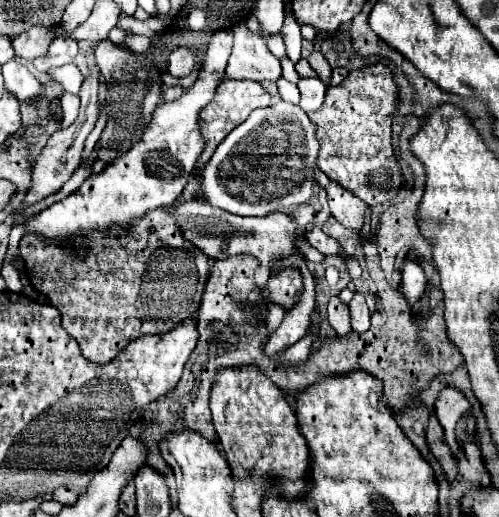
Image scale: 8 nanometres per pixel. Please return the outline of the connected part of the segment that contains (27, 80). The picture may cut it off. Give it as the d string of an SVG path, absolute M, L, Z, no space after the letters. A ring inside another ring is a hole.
M11 60L4 64L2 75L5 78L5 88L13 92L19 98L19 102L33 102L39 98L39 82L31 76L31 72L25 66L19 66L19 62Z

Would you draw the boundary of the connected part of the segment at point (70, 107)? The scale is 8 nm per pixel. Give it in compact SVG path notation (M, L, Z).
M65 92L61 98L61 108L63 108L63 118L61 118L61 126L67 128L77 120L77 112L79 112L79 96Z

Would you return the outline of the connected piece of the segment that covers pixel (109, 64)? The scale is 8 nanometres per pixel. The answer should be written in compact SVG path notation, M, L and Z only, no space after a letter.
M103 40L95 48L95 58L107 86L107 126L101 134L103 148L99 152L99 158L109 164L115 156L119 156L119 152L125 152L131 142L135 144L137 136L143 134L143 128L151 122L153 110L157 108L157 104L161 104L161 84L157 68L145 54L133 54L125 48L115 46L111 40Z

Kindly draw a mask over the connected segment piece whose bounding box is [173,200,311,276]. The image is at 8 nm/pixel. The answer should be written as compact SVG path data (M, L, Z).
M185 202L185 204L175 204L175 212L173 212L177 224L183 228L183 234L189 242L193 242L197 248L201 248L207 256L211 258L229 258L233 254L253 254L259 258L259 262L263 266L271 266L271 262L275 264L283 264L283 266L295 266L301 264L301 272L305 276L311 276L311 268L297 256L293 256L295 250L299 250L295 246L295 236L303 236L301 230L297 230L289 216L283 212L273 212L265 218L243 218L243 216L235 216L229 212L223 212L221 208L215 208L211 204L205 202Z

